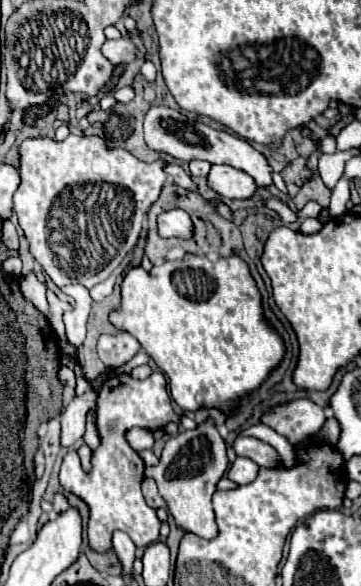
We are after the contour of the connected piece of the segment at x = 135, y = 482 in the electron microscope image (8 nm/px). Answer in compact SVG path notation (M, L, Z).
M156 371L154 375L150 375L144 381L132 379L130 375L118 375L114 379L108 379L98 391L98 405L96 407L98 407L98 431L100 431L102 443L92 453L92 471L84 473L82 467L80 467L80 459L78 459L76 451L68 451L66 457L64 457L64 463L60 467L60 485L62 485L62 489L68 489L68 491L76 493L78 497L82 497L90 505L88 539L90 539L90 545L96 551L104 551L104 549L110 547L112 531L116 531L116 529L126 531L138 547L146 547L146 545L150 545L158 539L160 521L156 519L156 511L152 507L148 507L146 501L144 501L144 495L140 491L140 483L144 479L144 463L138 457L138 453L124 441L124 431L128 431L132 427L142 427L142 429L148 429L148 431L156 431L156 429L162 429L168 421L180 423L180 417L172 409L172 399L170 399L168 389L166 389L166 379L160 371Z

